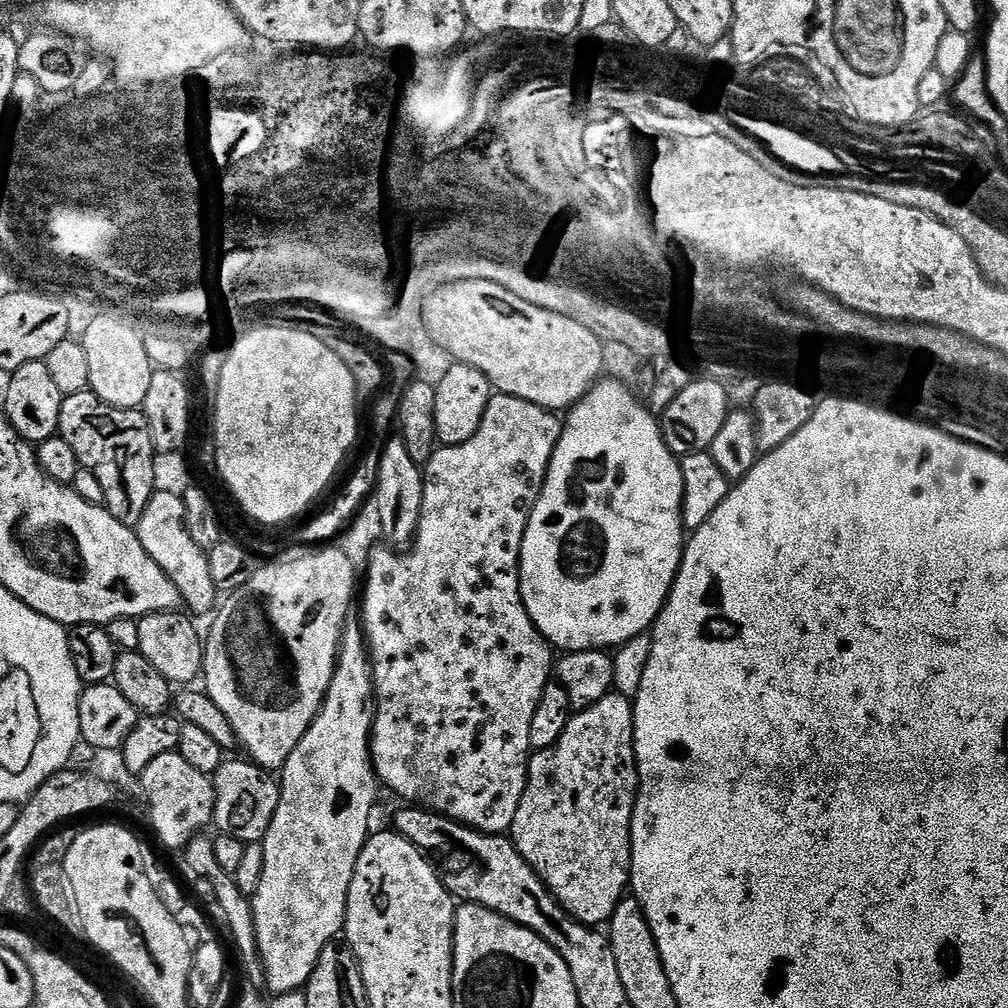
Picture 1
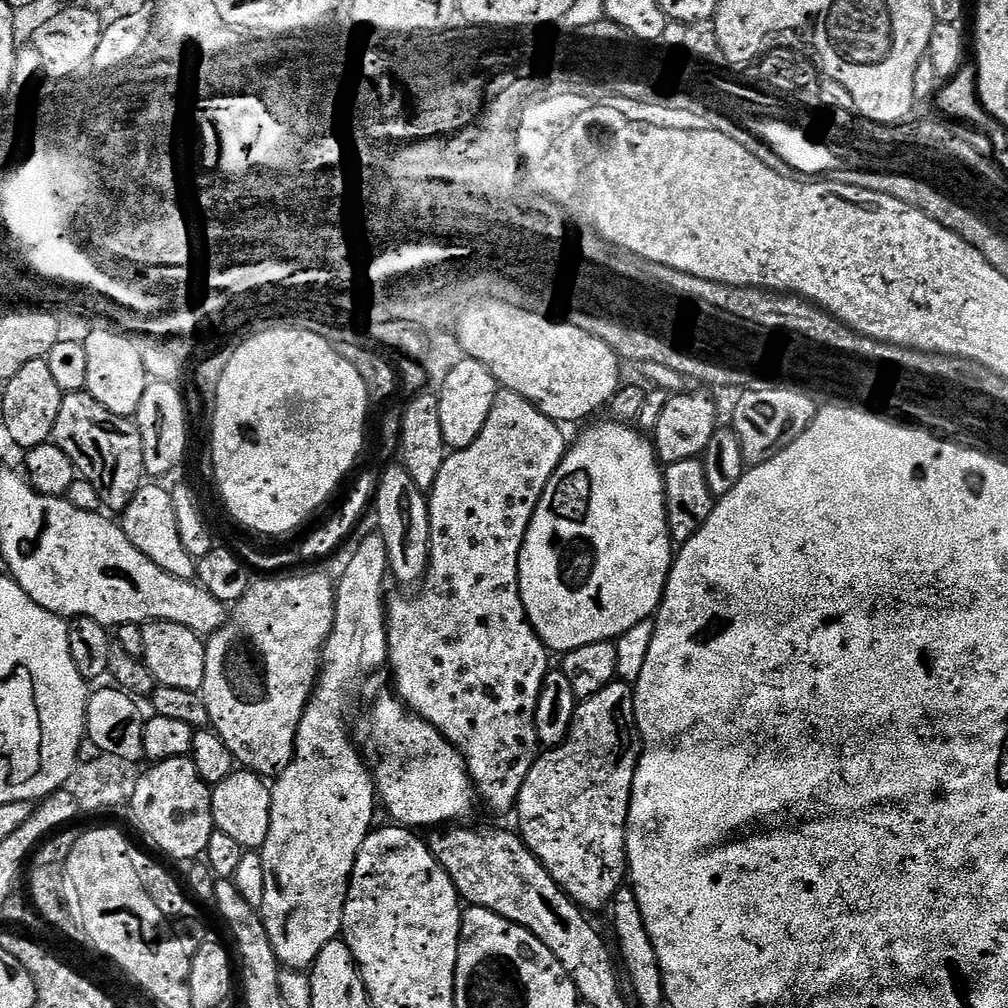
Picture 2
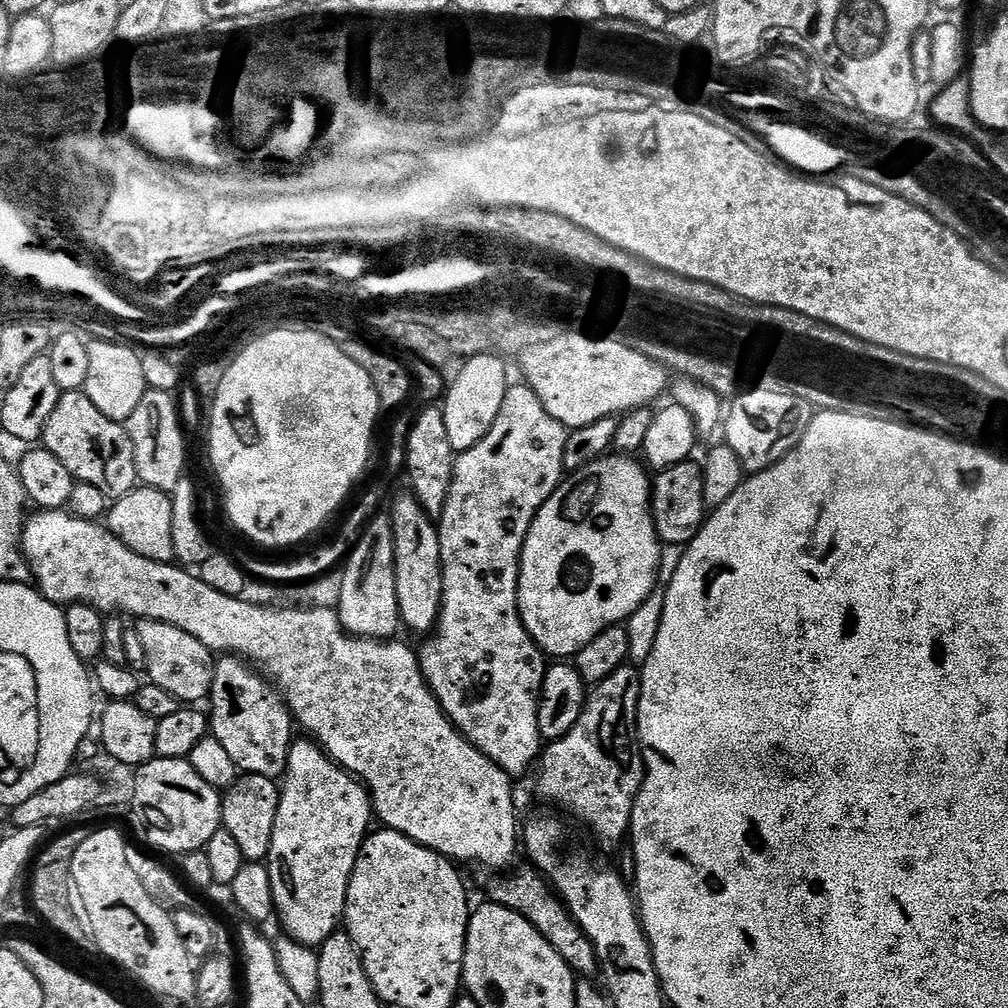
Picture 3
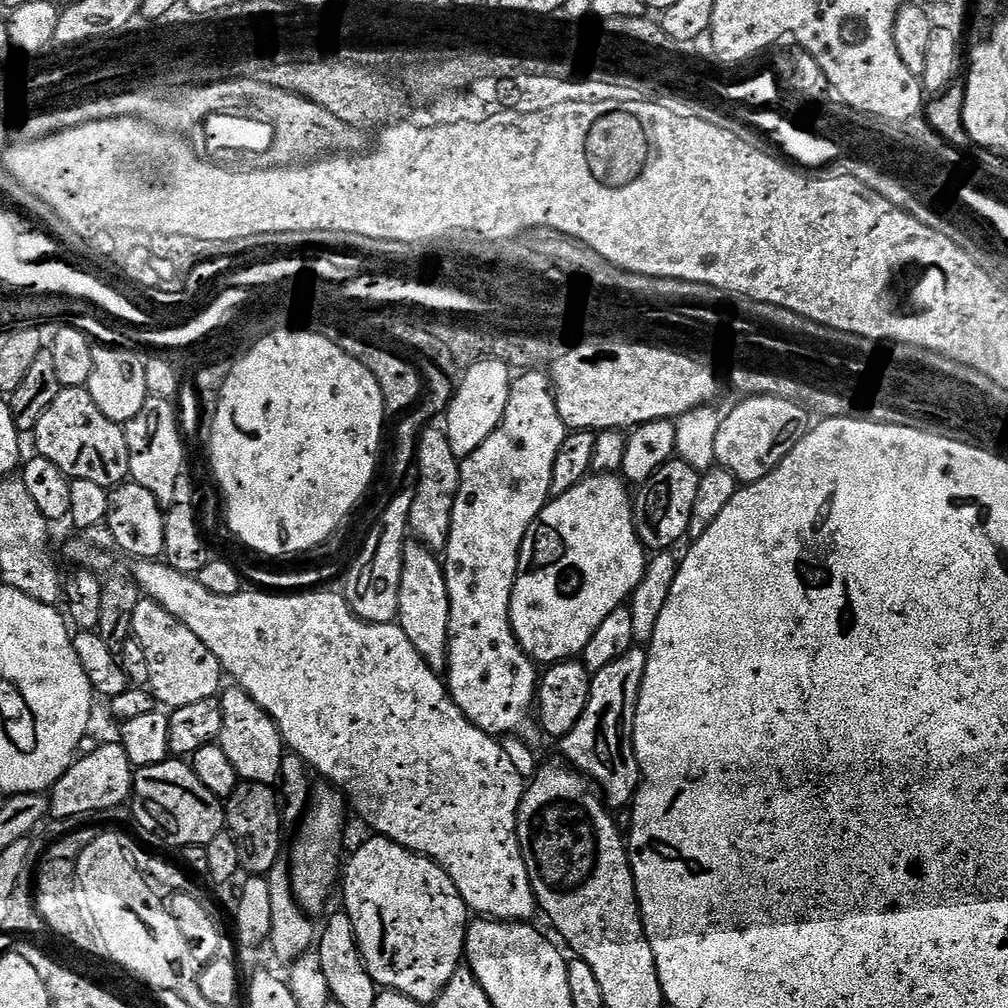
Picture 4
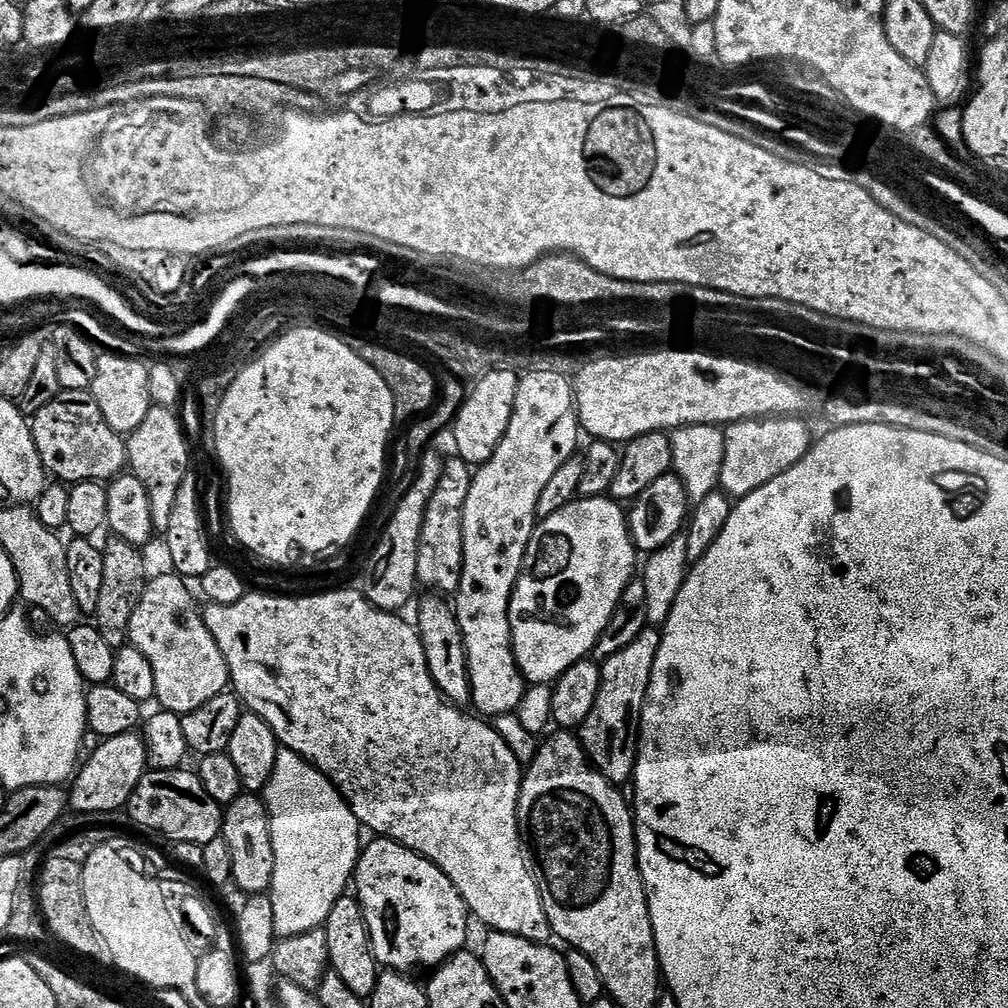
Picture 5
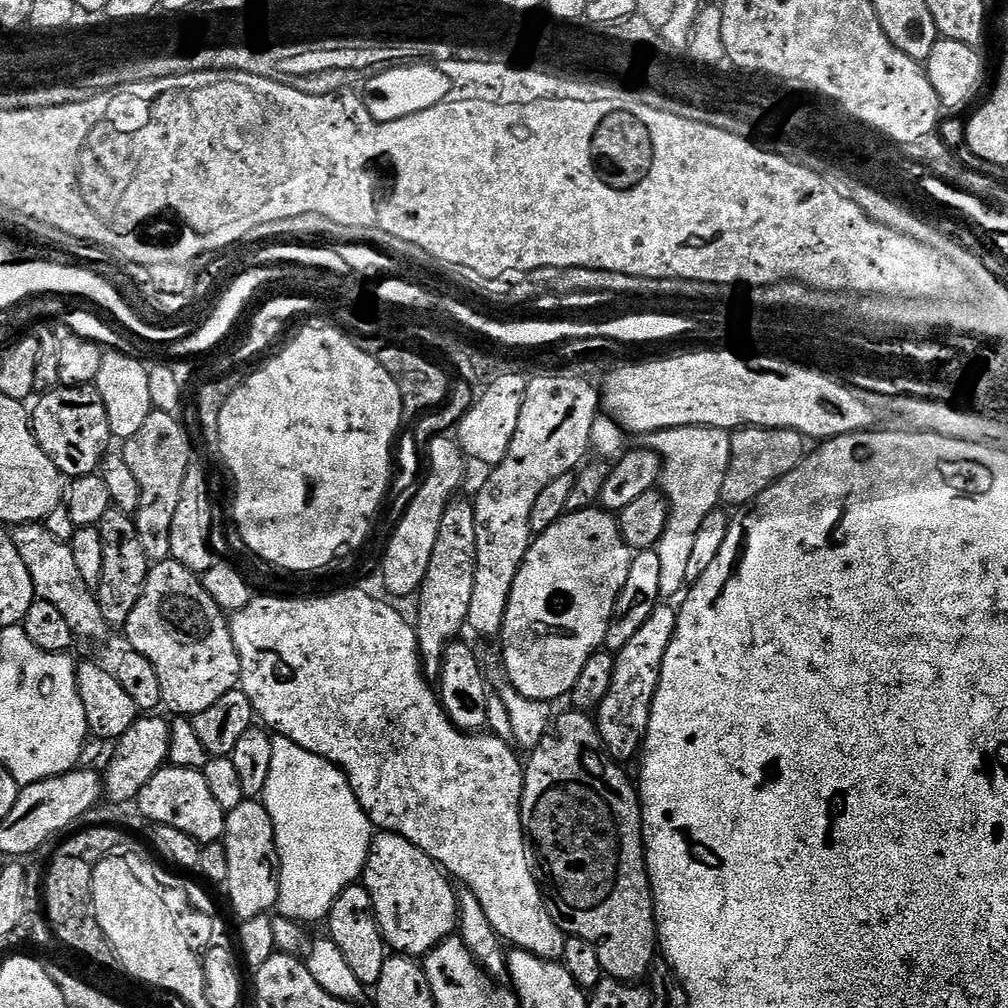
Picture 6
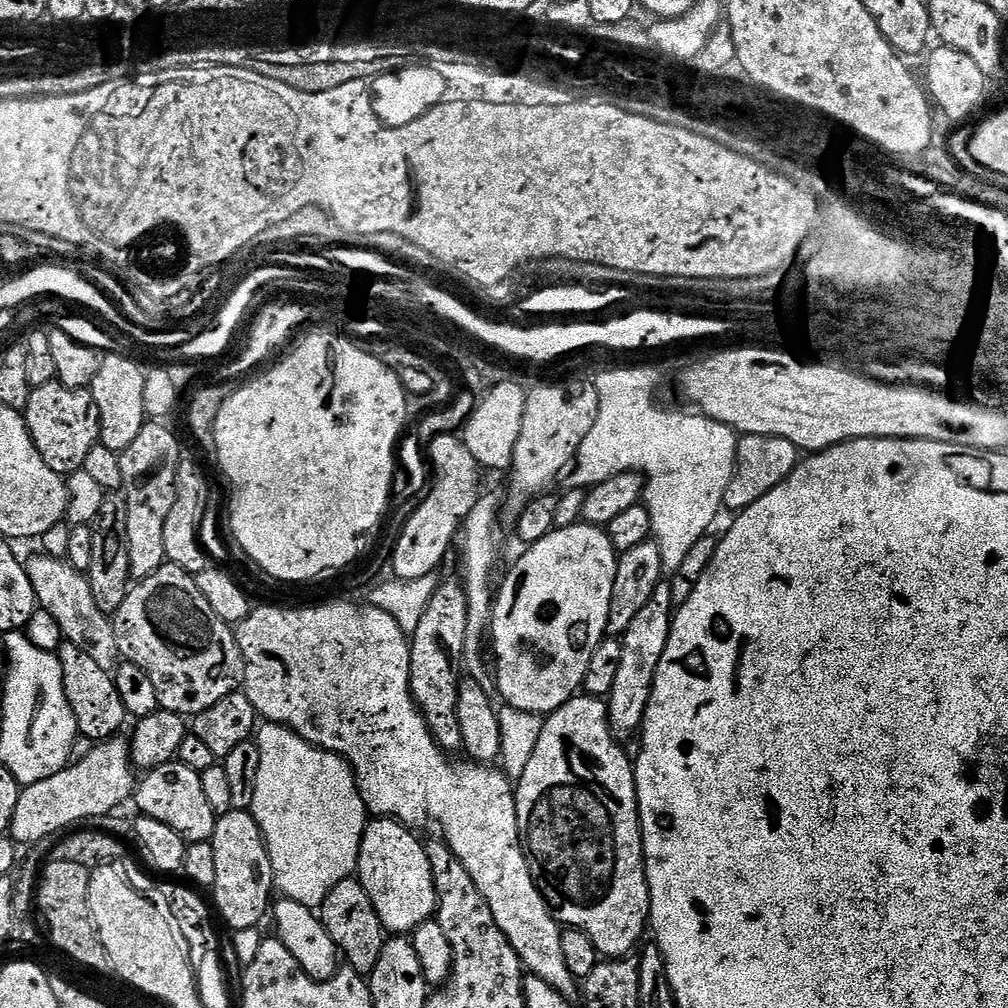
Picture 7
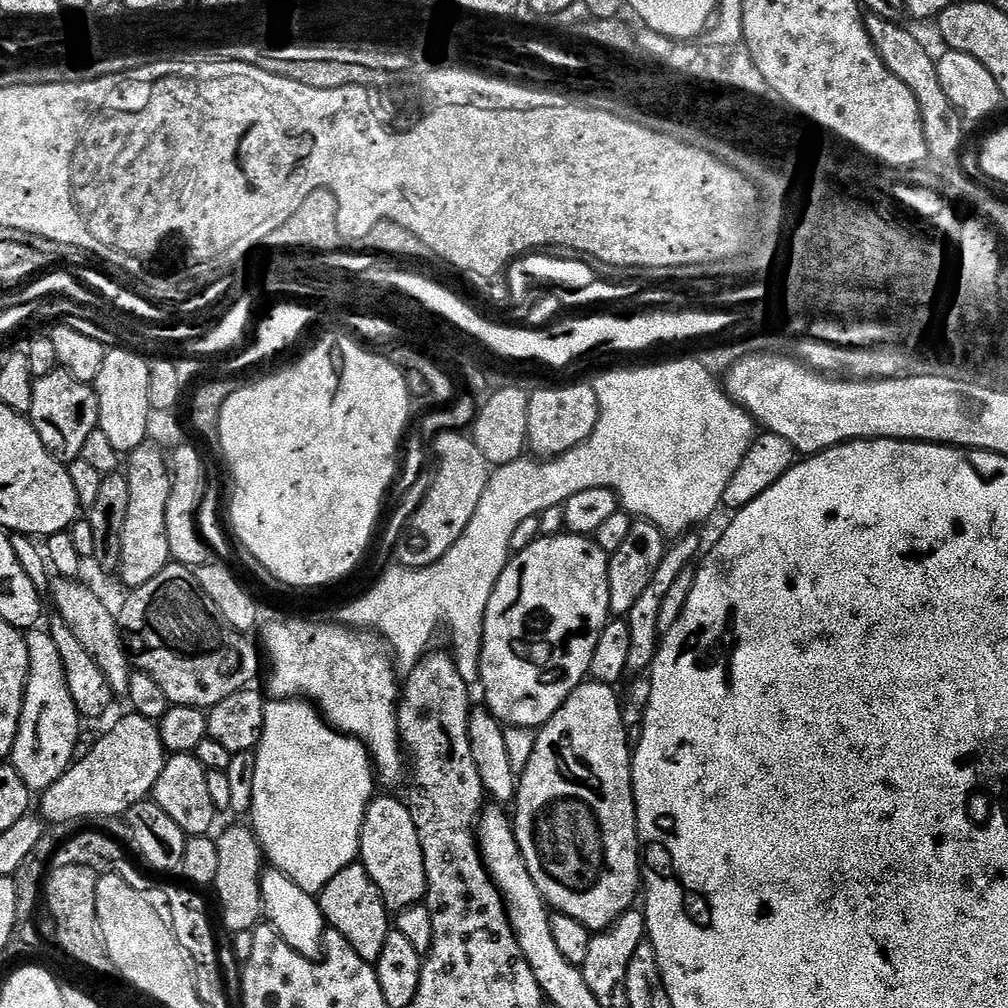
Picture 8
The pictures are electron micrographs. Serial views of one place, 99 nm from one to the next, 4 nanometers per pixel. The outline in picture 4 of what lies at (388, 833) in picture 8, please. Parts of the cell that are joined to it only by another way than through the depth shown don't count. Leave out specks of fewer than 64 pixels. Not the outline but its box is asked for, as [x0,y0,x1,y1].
[343,834,470,1005]

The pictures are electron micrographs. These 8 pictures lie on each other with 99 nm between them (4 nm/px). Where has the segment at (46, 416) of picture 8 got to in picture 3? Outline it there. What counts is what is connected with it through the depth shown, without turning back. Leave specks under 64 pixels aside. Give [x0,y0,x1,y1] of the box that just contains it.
[42,391,137,498]

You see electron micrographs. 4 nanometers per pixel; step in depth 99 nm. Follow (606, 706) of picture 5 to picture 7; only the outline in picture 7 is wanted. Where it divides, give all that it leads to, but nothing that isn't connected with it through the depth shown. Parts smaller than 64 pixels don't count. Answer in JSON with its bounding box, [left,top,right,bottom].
[606,582,673,738]

